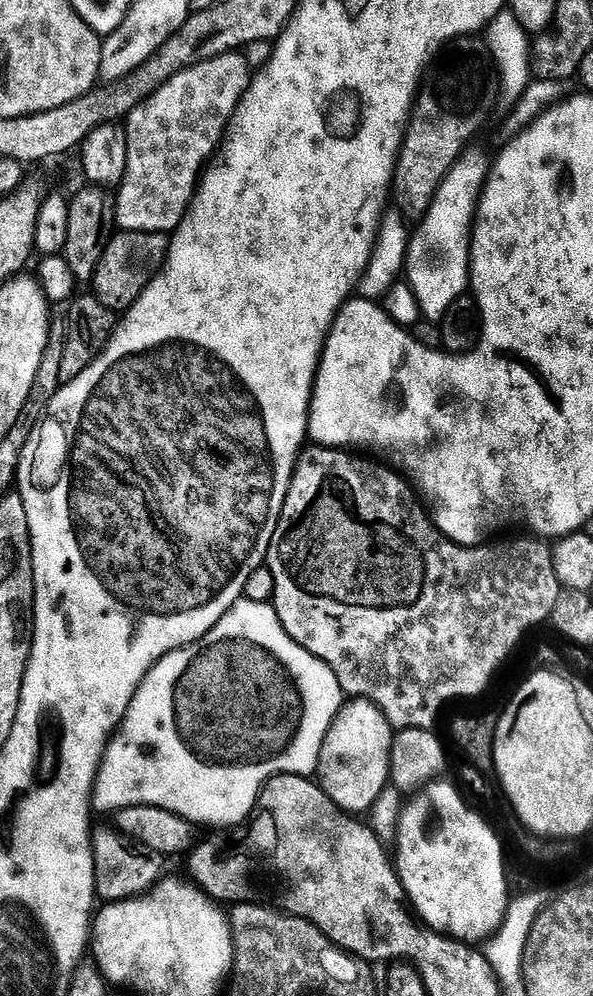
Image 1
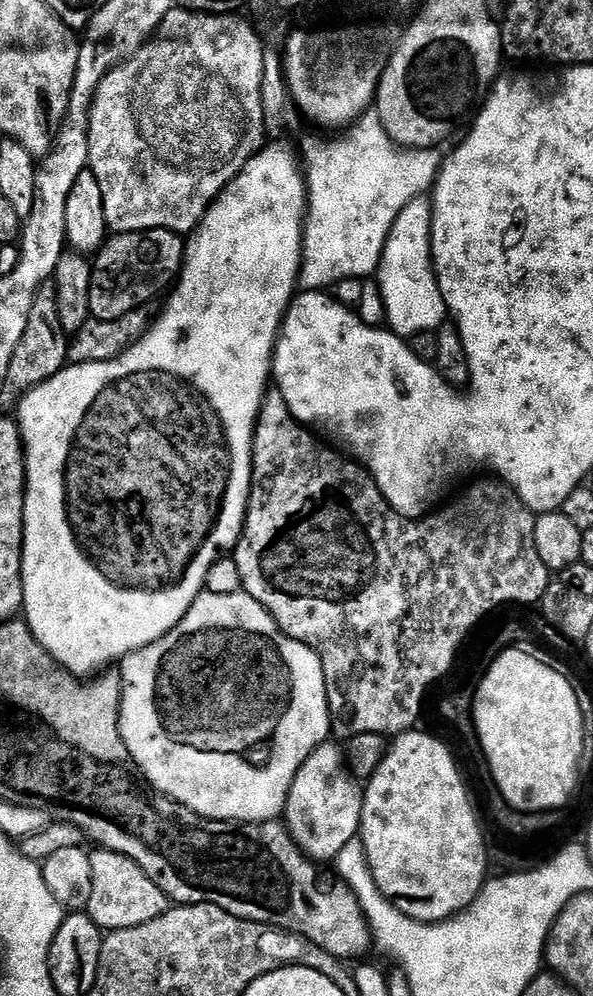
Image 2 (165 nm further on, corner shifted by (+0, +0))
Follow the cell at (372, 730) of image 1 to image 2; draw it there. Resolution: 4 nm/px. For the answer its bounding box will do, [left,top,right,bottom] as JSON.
[284,743,365,863]

